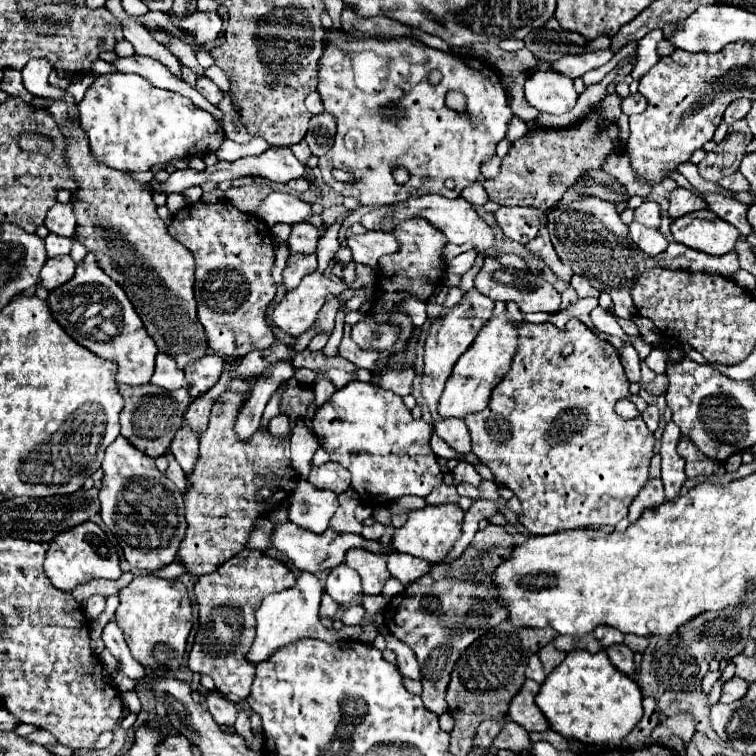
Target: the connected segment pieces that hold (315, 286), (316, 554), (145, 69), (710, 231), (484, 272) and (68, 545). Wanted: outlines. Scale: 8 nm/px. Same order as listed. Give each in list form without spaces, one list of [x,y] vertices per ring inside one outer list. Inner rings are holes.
[[[320,272],[304,276],[296,290],[290,290],[272,310],[274,324],[288,336],[298,336],[312,328],[318,310],[324,304],[324,296],[332,290],[344,290],[344,284],[328,280]]]
[[[286,522],[286,524],[280,524],[274,534],[272,534],[272,544],[276,550],[280,550],[282,554],[286,554],[290,558],[290,562],[302,570],[302,572],[322,572],[322,570],[332,570],[334,566],[342,564],[344,562],[344,554],[350,550],[350,548],[366,548],[366,550],[372,550],[372,552],[380,552],[380,544],[378,542],[370,542],[370,540],[364,540],[360,536],[354,536],[354,534],[338,534],[334,530],[326,530],[322,534],[314,534],[314,532],[308,532],[304,528],[298,528],[296,524],[292,522]]]
[[[130,56],[130,58],[116,58],[112,62],[116,66],[118,72],[134,72],[138,76],[142,76],[144,80],[152,82],[156,88],[164,88],[164,90],[172,90],[178,92],[186,98],[190,98],[192,102],[196,102],[200,108],[208,110],[208,102],[194,90],[190,88],[182,78],[176,78],[164,64],[160,64],[158,60],[152,60],[148,56]]]
[[[708,208],[676,218],[670,226],[670,232],[676,242],[712,256],[730,252],[736,238],[740,236],[740,232],[732,224],[720,220]]]
[[[486,258],[482,270],[478,272],[474,286],[490,296],[492,300],[502,300],[502,302],[516,302],[522,312],[558,312],[560,308],[560,294],[554,290],[552,284],[542,280],[540,276],[524,270],[514,270],[514,268],[504,268],[500,262],[494,258]]]
[[[94,522],[78,524],[76,528],[70,528],[68,532],[60,532],[58,536],[54,536],[54,540],[50,542],[50,548],[46,552],[44,570],[46,570],[46,576],[50,578],[50,582],[62,592],[72,592],[76,586],[86,584],[94,578],[116,580],[122,574],[116,548],[112,544],[108,544],[104,530]]]

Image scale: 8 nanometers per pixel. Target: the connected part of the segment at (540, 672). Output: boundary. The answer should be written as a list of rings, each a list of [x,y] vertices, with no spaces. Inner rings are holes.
[[[534,654],[534,656],[530,658],[530,662],[528,662],[528,668],[526,668],[526,678],[532,678],[532,680],[536,680],[538,684],[542,684],[542,682],[544,682],[546,674],[544,674],[544,668],[542,668],[542,662],[540,662],[538,654]]]

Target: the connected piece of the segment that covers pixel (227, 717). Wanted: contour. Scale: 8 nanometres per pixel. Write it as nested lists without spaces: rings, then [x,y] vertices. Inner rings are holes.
[[[218,692],[206,694],[206,706],[218,724],[232,726],[236,722],[236,716],[238,716],[236,706],[230,700],[224,700],[224,696],[220,696]]]

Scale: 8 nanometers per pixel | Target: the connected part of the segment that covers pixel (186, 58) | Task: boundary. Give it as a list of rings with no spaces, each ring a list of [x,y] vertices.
[[[172,38],[172,40],[170,40],[170,52],[172,52],[172,54],[174,54],[174,56],[184,64],[184,66],[190,68],[197,75],[204,74],[204,68],[198,64],[198,60],[196,60],[192,48],[186,46],[182,40]]]

